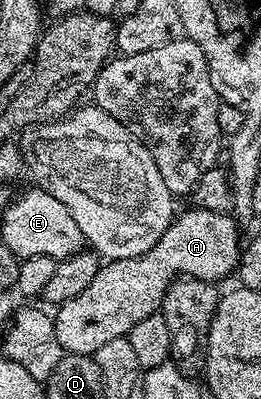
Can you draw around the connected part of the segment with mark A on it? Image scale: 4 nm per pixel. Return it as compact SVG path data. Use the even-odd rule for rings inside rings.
M189 207L186 213L178 212L174 216L167 231L163 231L159 243L155 243L151 251L135 255L131 259L106 260L95 275L95 279L91 279L90 285L82 293L75 295L75 299L56 306L57 318L54 316L51 323L55 327L55 335L62 350L65 353L96 355L99 347L103 347L103 343L111 343L111 339L128 337L131 327L135 327L139 319L147 319L147 315L160 310L167 287L178 277L195 277L214 283L221 283L224 277L232 278L241 261L243 248L243 236L241 237L241 229L237 224L238 218L229 213Z

